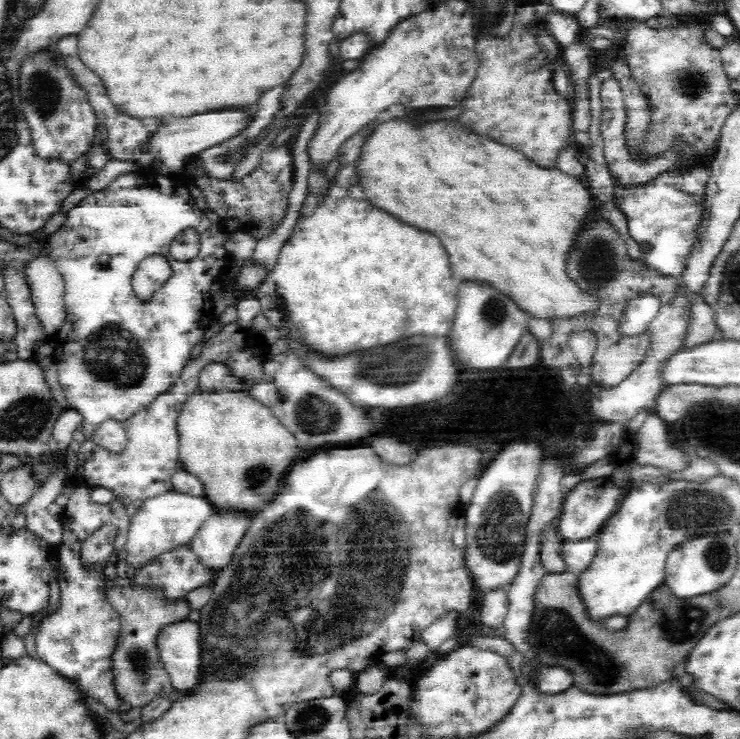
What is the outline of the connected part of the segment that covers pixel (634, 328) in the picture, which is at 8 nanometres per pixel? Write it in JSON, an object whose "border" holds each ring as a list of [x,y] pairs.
{"border":[[[647,292],[638,294],[628,302],[624,316],[620,318],[620,335],[639,335],[644,333],[646,326],[656,318],[661,307],[661,299]]]}

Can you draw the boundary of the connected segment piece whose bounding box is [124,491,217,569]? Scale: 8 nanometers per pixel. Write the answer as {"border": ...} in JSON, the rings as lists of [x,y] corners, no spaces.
{"border":[[[175,491],[144,502],[129,521],[129,532],[124,547],[128,551],[128,566],[142,568],[157,556],[171,552],[178,546],[190,544],[204,521],[216,512],[215,507],[205,497],[189,496]]]}

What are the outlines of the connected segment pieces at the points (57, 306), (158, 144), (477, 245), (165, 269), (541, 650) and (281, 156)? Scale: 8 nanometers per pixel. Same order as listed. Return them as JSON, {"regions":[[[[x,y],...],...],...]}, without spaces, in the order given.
{"regions":[[[[34,252],[34,260],[28,262],[28,270],[24,272],[28,287],[30,287],[30,296],[35,308],[36,316],[44,332],[51,338],[62,328],[66,320],[66,305],[64,305],[65,282],[60,275],[57,266],[53,260],[48,260],[45,256],[39,256]]],[[[236,107],[200,113],[198,116],[190,116],[190,118],[165,116],[161,119],[162,122],[153,136],[146,140],[148,153],[152,155],[150,170],[157,172],[164,166],[170,170],[171,175],[181,174],[184,166],[183,160],[187,156],[195,155],[206,148],[212,148],[216,144],[222,144],[232,136],[238,136],[252,120],[254,120],[254,112],[236,110]]],[[[402,116],[402,118],[382,122],[373,130],[371,136],[366,138],[364,146],[360,148],[362,156],[359,156],[356,160],[356,168],[360,177],[362,177],[362,182],[372,180],[372,184],[368,184],[368,196],[366,198],[372,200],[372,204],[376,204],[378,208],[384,208],[386,212],[398,214],[400,220],[404,220],[404,224],[416,224],[416,228],[424,228],[426,232],[440,236],[442,244],[444,244],[444,248],[450,256],[454,278],[458,278],[458,280],[479,280],[479,282],[487,283],[493,290],[512,299],[527,316],[550,321],[552,318],[572,318],[572,316],[596,312],[598,306],[600,306],[600,303],[598,303],[600,302],[600,295],[582,291],[566,274],[566,258],[568,258],[570,250],[576,246],[580,226],[584,226],[588,222],[588,218],[598,210],[598,206],[594,206],[594,198],[592,198],[588,186],[582,182],[582,178],[574,178],[574,176],[556,168],[542,168],[540,165],[534,164],[525,154],[514,150],[512,147],[492,144],[492,140],[480,140],[480,136],[468,136],[468,132],[452,132],[452,128],[456,128],[456,126],[424,124],[422,128],[414,128],[414,124],[410,124],[410,120],[412,118]]],[[[152,255],[138,263],[132,286],[140,300],[148,300],[171,276],[172,268],[162,255]]],[[[575,572],[545,574],[537,584],[533,602],[534,612],[532,622],[528,622],[527,640],[536,655],[537,666],[563,668],[571,673],[573,686],[595,695],[615,695],[636,689],[649,689],[672,679],[676,665],[686,659],[688,652],[698,644],[704,632],[708,632],[710,626],[719,622],[721,613],[712,593],[682,600],[676,598],[662,584],[646,597],[640,608],[636,608],[627,617],[628,624],[621,631],[608,630],[604,623],[596,623],[589,616],[587,606],[578,591],[578,574]]],[[[286,146],[280,148],[266,148],[262,152],[260,168],[254,168],[254,172],[246,175],[246,178],[234,182],[234,180],[216,180],[216,178],[194,178],[192,183],[196,184],[204,195],[207,208],[216,212],[224,220],[234,218],[247,224],[251,228],[253,243],[267,235],[284,218],[289,201],[290,190],[292,190],[292,156]]]]}

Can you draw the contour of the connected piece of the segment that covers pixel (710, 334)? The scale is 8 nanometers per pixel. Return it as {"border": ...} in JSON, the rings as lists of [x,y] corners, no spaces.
{"border":[[[688,292],[690,301],[690,320],[688,320],[688,334],[684,338],[686,348],[694,348],[721,338],[715,321],[715,310],[701,297],[700,294]]]}

